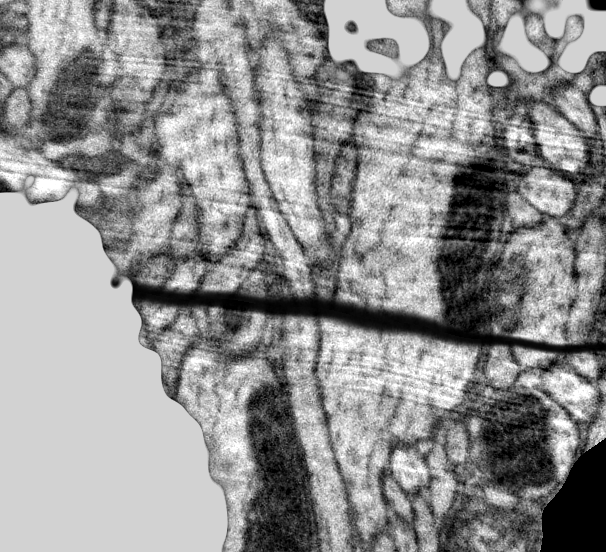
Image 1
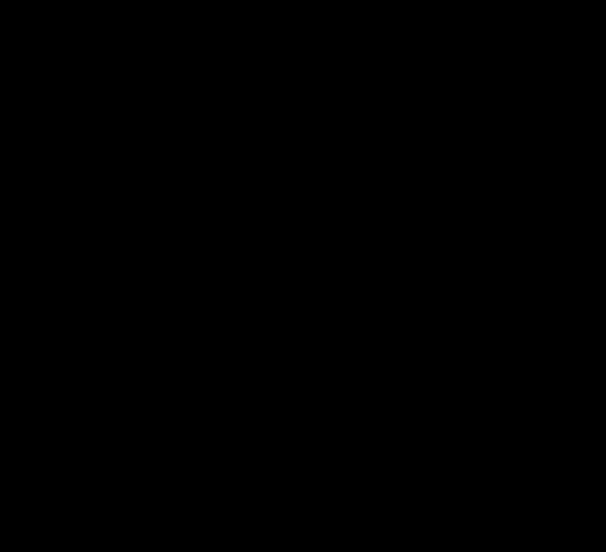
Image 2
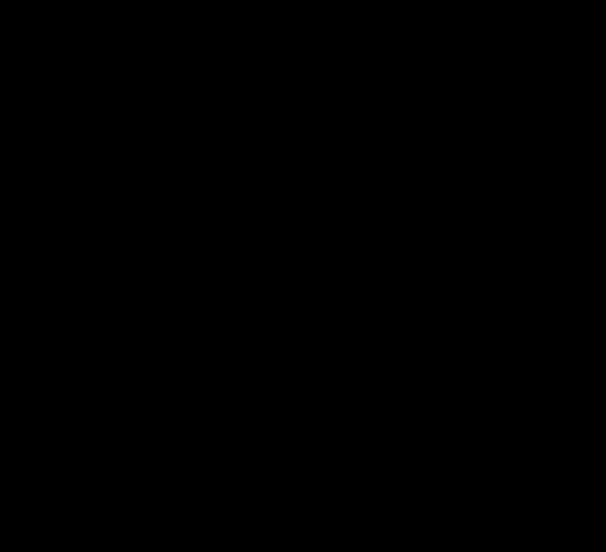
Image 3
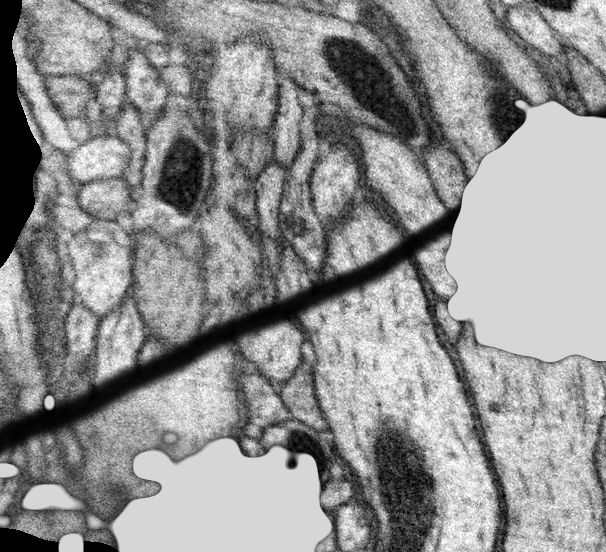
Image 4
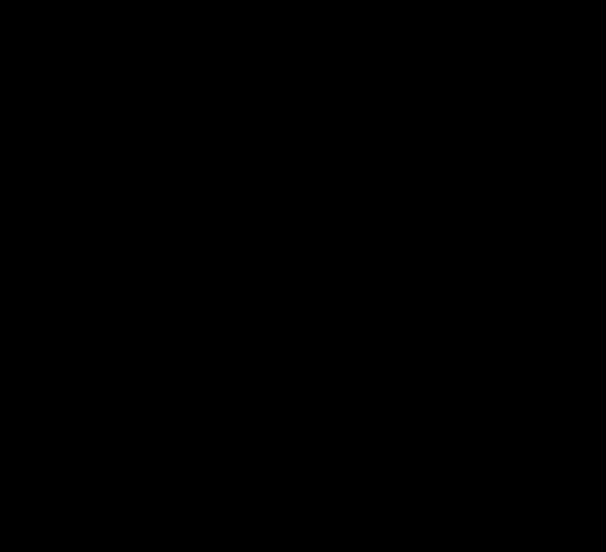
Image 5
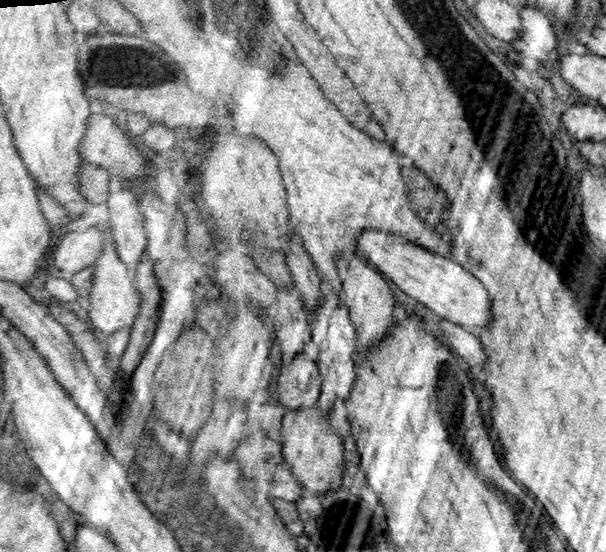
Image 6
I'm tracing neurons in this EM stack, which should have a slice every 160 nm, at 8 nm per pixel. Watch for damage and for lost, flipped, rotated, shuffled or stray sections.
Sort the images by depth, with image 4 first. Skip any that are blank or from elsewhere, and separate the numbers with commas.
4, 6, 1

